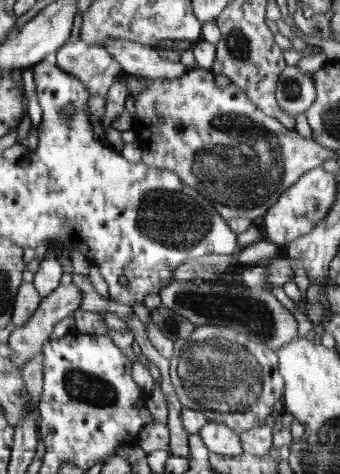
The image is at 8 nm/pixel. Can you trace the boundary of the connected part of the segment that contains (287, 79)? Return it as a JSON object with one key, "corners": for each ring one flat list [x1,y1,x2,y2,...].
{"corners":[[286,66,281,71,276,88,276,101,282,111,292,117,306,113,316,98,317,93,311,73,303,73,297,66]]}

